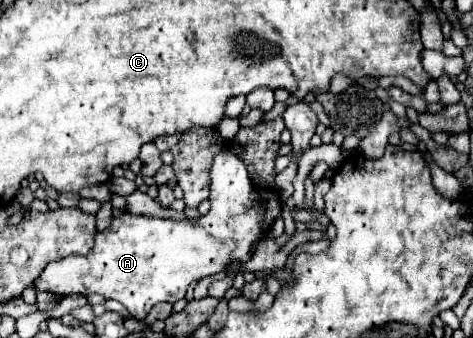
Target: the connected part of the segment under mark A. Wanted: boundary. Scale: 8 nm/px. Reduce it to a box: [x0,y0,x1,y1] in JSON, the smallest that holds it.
[35,153,281,321]

